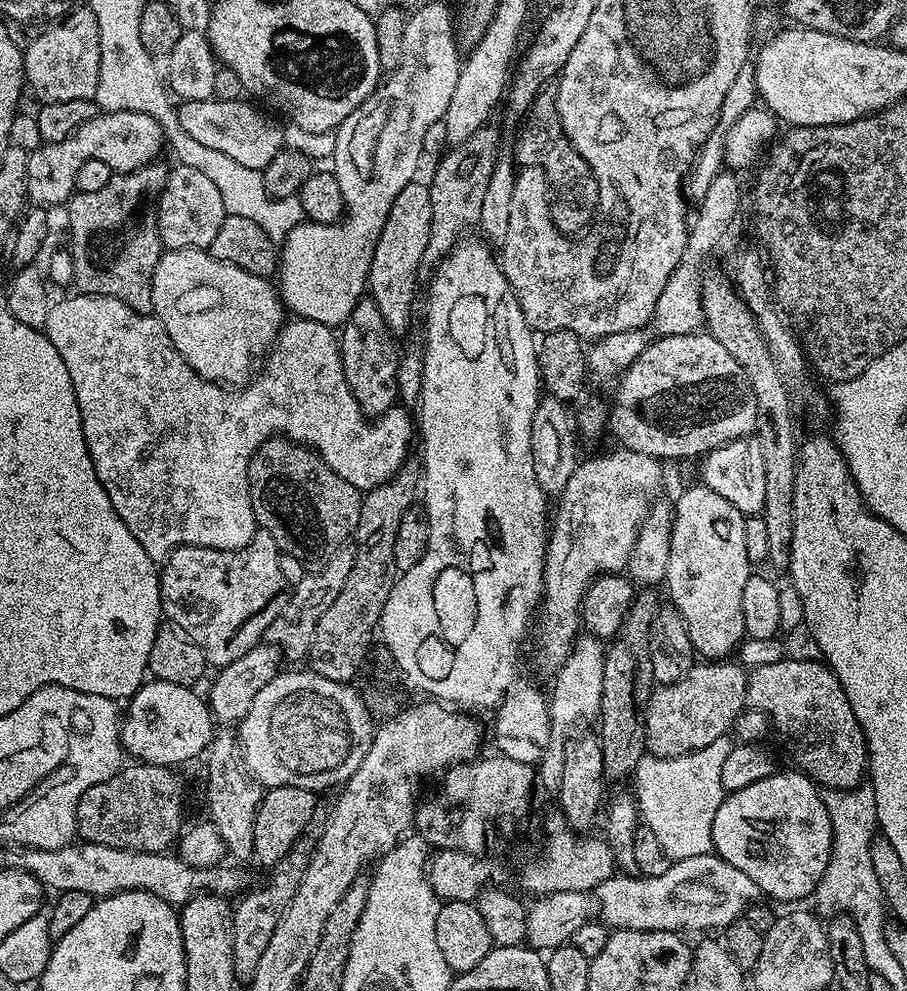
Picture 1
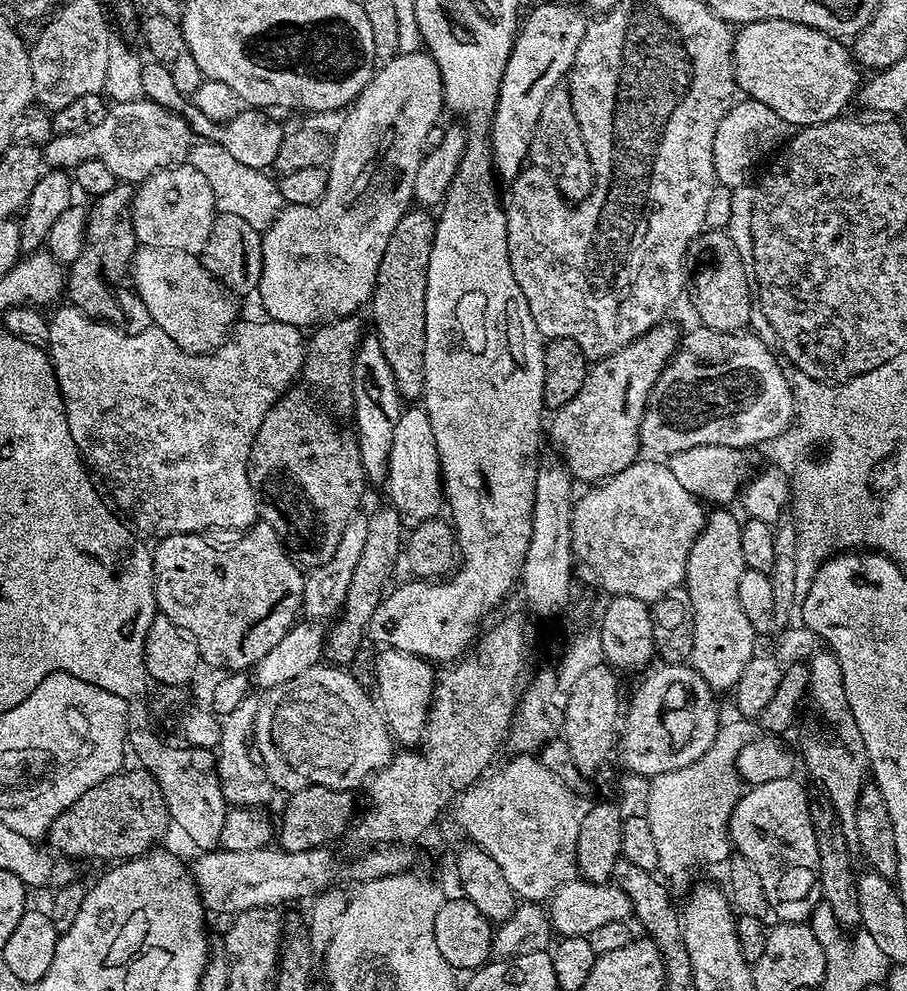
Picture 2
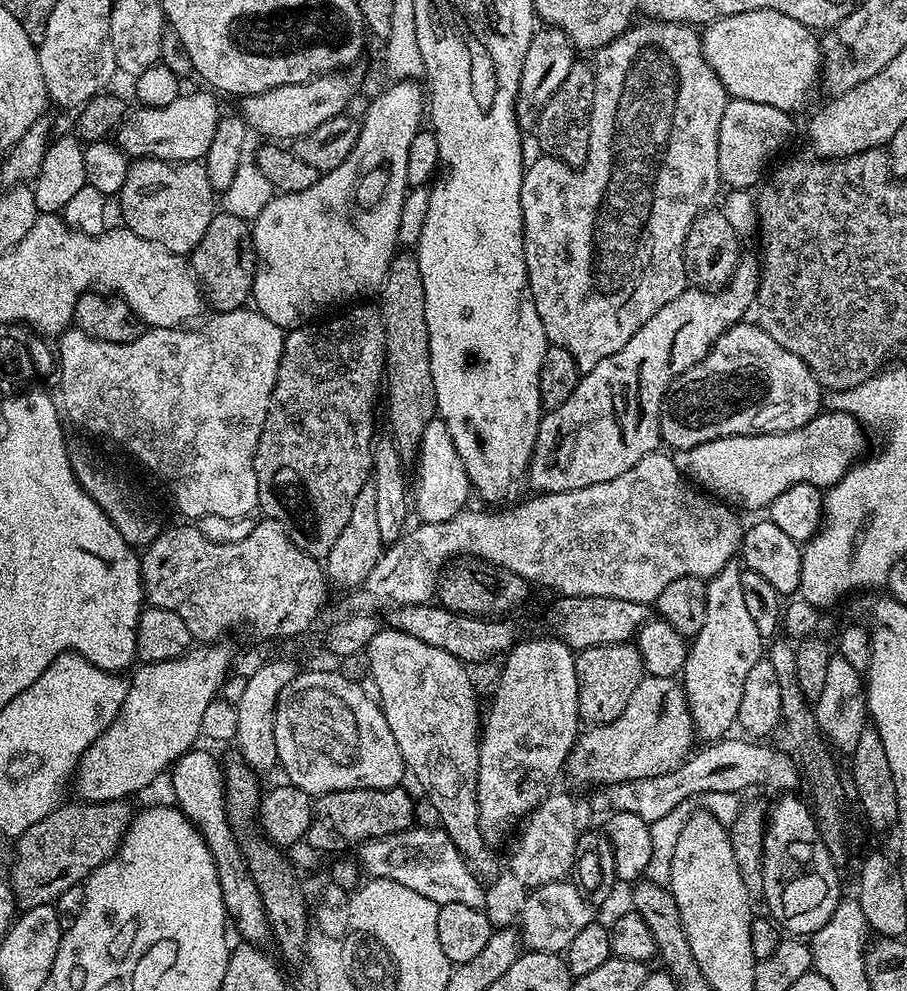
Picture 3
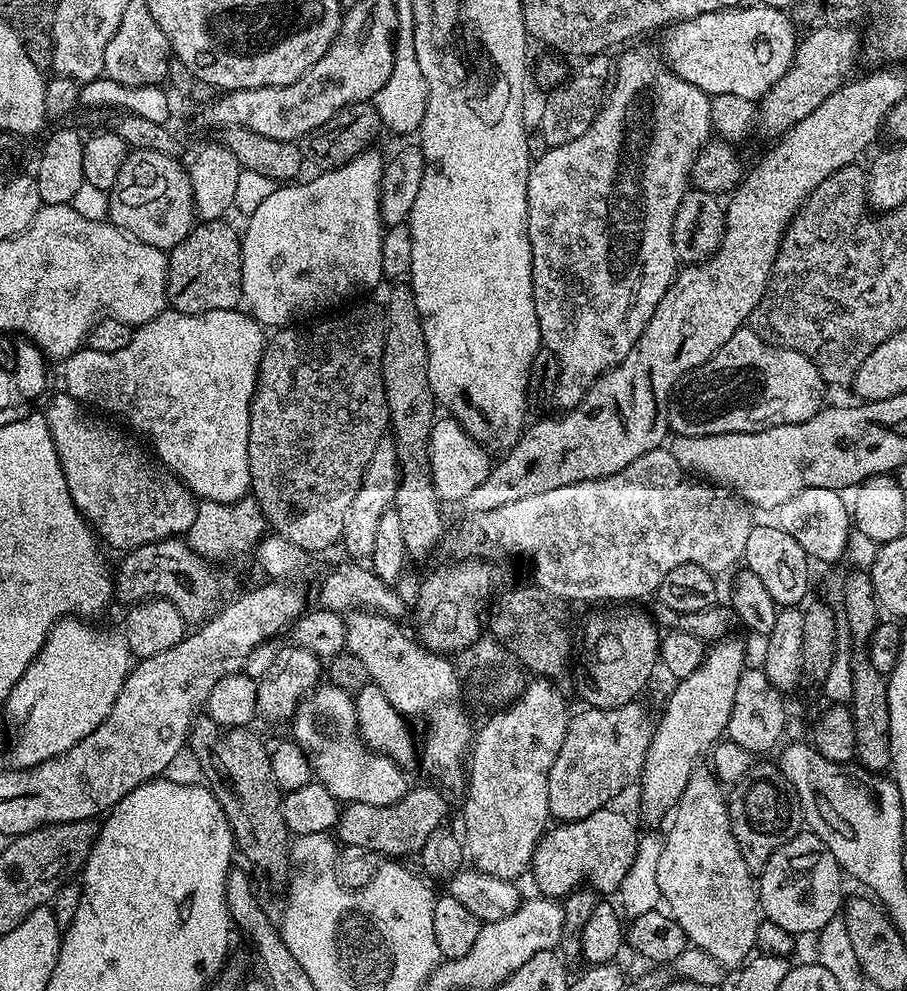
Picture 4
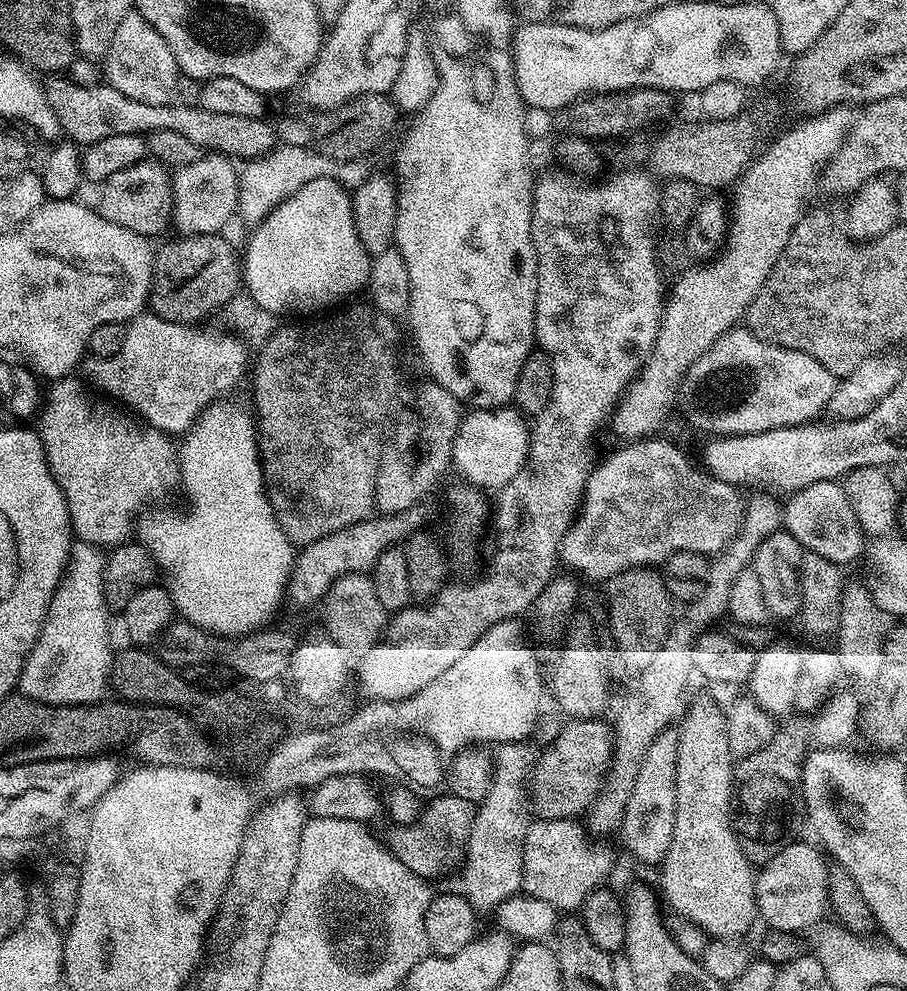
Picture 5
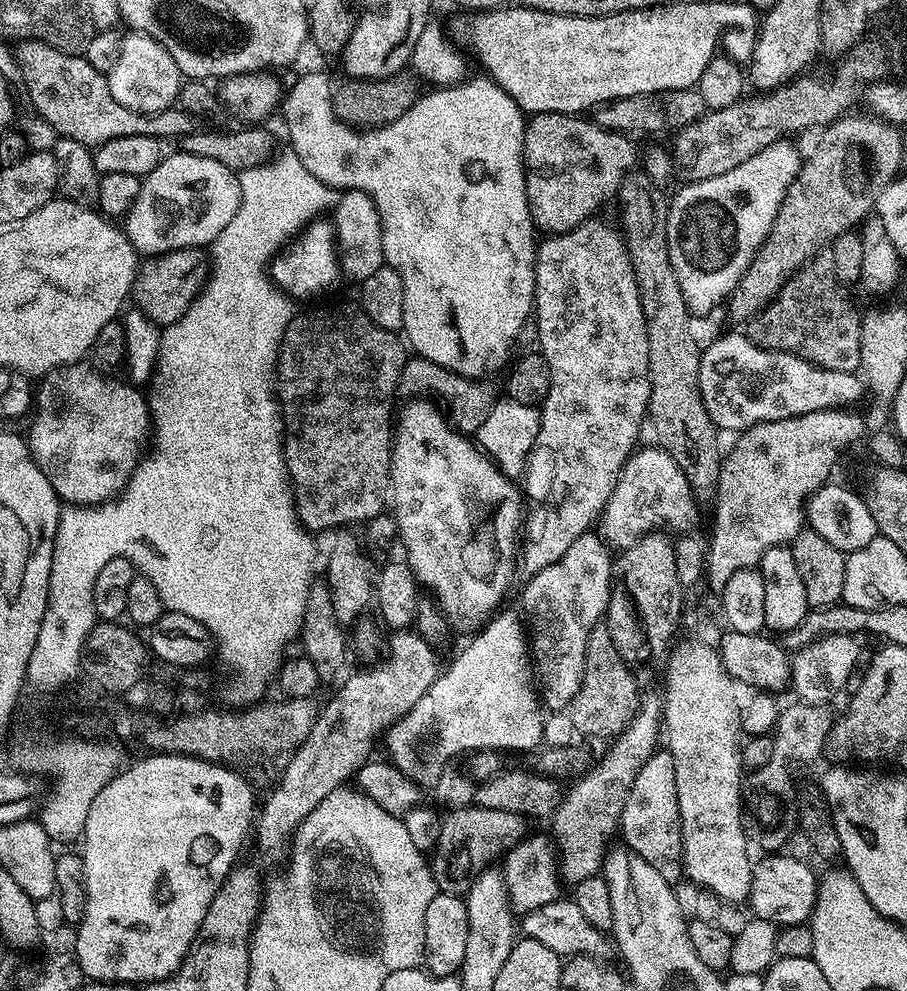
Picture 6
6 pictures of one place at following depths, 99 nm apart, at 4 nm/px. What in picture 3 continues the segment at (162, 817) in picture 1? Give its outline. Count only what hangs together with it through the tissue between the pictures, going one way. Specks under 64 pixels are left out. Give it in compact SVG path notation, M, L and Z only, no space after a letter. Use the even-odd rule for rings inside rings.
M111 800L97 804L75 803L61 803L53 812L46 814L46 818L34 822L30 830L15 837L14 855L11 857L12 869L6 873L6 879L21 909L51 904L60 897L62 890L70 890L70 886L75 884L84 884L93 870L102 866L119 850L124 835L128 833L128 827L132 824L134 815L134 808L131 808L128 800Z

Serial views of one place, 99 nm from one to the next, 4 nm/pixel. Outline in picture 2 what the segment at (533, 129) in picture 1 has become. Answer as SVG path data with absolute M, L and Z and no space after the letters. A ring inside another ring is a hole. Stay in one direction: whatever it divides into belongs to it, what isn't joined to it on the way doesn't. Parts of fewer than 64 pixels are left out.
M567 87L552 88L550 98L542 102L542 114L538 114L538 126L530 142L528 160L535 167L550 174L550 178L556 183L565 200L579 202L592 192L594 183L592 159L586 150L586 142L582 138L582 130L578 126L578 118L574 114L574 106Z

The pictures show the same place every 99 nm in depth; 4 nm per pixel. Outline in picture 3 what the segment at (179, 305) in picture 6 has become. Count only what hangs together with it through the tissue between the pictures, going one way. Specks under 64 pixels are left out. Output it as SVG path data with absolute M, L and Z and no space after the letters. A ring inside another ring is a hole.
M223 210L213 215L202 242L190 253L190 267L207 307L213 313L229 312L245 307L252 295L254 253L250 243L250 228L242 218Z

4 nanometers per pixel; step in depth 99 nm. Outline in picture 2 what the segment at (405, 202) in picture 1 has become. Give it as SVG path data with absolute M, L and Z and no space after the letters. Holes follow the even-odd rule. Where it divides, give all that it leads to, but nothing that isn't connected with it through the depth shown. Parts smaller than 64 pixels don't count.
M413 207L394 226L378 278L372 291L370 309L374 334L382 342L386 362L394 370L401 397L416 402L424 395L424 347L426 346L426 278L430 266L430 250L436 233L436 220L431 211Z

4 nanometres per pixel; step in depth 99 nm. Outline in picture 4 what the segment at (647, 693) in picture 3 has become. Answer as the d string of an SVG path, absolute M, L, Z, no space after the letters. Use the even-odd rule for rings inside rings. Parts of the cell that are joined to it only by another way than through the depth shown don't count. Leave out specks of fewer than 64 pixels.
M640 702L623 704L621 708L585 707L583 711L571 717L566 738L562 738L562 750L558 750L554 766L548 768L548 811L560 822L586 818L594 814L594 810L611 805L612 799L627 784L635 785L639 781L652 741L654 720L653 717L648 717L647 710L640 705Z

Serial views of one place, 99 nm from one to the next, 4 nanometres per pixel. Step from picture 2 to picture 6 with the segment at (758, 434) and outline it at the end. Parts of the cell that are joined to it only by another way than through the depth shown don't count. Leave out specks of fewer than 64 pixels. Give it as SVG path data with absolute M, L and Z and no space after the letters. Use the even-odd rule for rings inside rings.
M736 332L730 333L729 336L718 337L709 348L703 349L698 386L702 394L702 402L706 406L706 414L710 414L717 429L729 428L732 434L739 434L745 428L762 422L794 418L827 408L850 406L858 396L866 392L859 375L842 370L826 370L789 352L771 352L769 348L759 348L747 335L739 336Z

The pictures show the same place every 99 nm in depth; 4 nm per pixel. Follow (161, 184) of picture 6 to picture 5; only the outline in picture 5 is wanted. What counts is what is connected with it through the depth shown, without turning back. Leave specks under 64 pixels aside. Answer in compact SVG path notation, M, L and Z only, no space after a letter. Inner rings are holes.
M201 155L198 162L175 169L172 176L172 224L177 228L175 231L186 236L223 233L228 219L237 215L239 198L237 165L227 156Z

